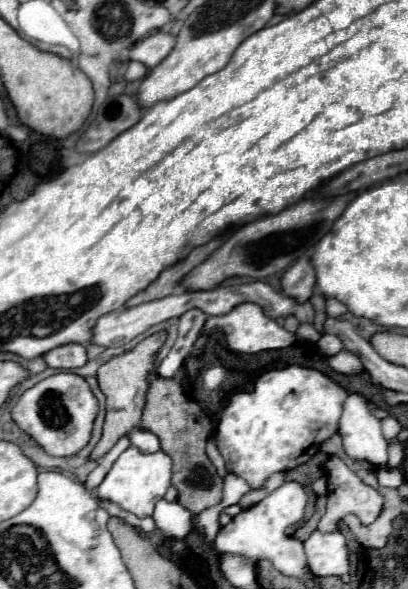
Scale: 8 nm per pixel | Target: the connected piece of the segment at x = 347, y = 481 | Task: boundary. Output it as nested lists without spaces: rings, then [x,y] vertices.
[[[331,456],[327,462],[325,462],[325,468],[327,468],[327,482],[329,482],[329,502],[327,502],[327,512],[325,516],[319,520],[319,530],[321,532],[329,532],[331,528],[335,528],[347,514],[357,514],[359,520],[363,524],[371,524],[379,514],[381,514],[381,508],[383,508],[383,496],[367,486],[355,472],[351,472],[347,468],[347,464],[337,458],[337,456]]]

